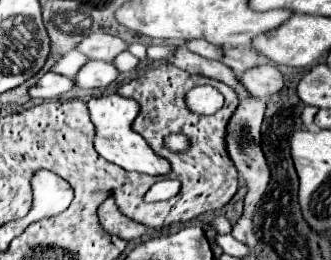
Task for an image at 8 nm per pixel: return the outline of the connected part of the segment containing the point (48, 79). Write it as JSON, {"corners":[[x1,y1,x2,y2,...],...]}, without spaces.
{"corners":[[45,73,29,93,33,99,53,99,71,89,75,89,75,81,71,77,59,73]]}

